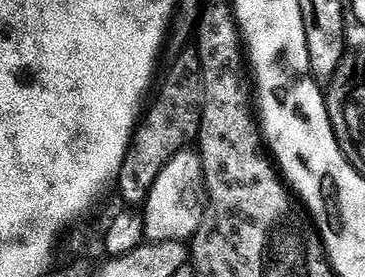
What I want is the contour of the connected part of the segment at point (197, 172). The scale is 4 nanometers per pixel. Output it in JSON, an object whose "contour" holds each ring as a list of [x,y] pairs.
{"contour":[[[193,150],[180,152],[163,168],[163,174],[155,178],[155,186],[151,186],[149,197],[145,199],[143,205],[145,240],[153,244],[167,242],[180,244],[192,241],[203,222],[204,213],[205,179],[201,157]]]}

